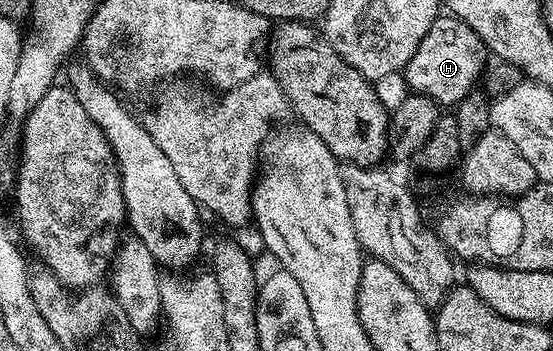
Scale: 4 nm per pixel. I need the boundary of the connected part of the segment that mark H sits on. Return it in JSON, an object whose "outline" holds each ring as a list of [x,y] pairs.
{"outline":[[[441,16],[430,24],[430,32],[422,36],[422,44],[410,56],[402,71],[411,93],[424,94],[441,107],[455,107],[471,90],[477,89],[486,69],[484,41],[461,18]]]}

